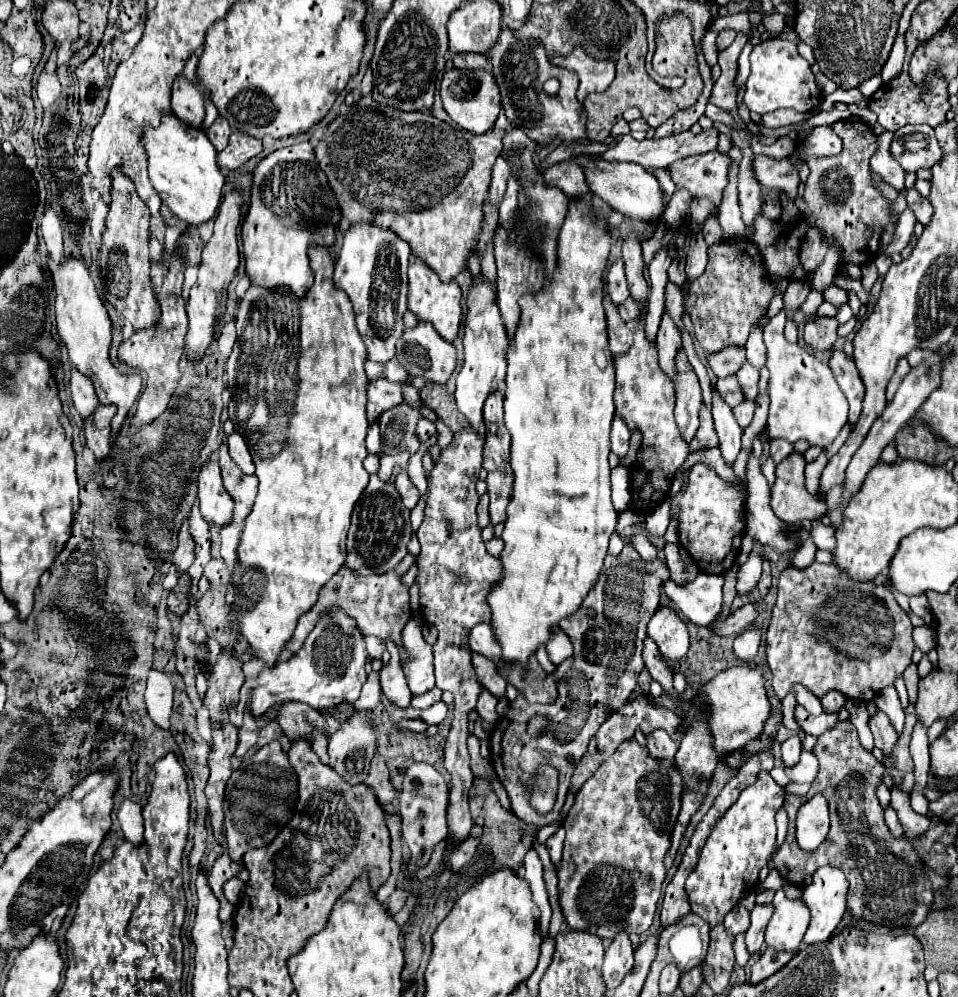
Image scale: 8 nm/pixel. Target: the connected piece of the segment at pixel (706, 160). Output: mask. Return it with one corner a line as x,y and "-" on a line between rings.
705,153
675,161
667,171
677,189
687,189
691,199
711,199
715,205
721,203
723,191
729,183
731,159
723,153

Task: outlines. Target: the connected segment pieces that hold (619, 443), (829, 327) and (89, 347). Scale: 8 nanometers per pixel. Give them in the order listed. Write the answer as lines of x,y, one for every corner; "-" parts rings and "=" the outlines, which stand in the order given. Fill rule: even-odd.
615,415
611,426
611,451
619,457
625,457
629,451
629,435
631,431
627,429
625,421
=
815,317
805,323
803,339
815,351
827,351
837,339
837,319
835,317
=
69,259
65,265
55,265
53,261
49,261
49,269
53,275
57,331
59,331
61,339
69,351
69,357
75,363
75,367
85,377
89,377
93,381
99,403
117,407
117,413
111,421
111,445
113,445
131,405
135,403
135,399
141,391
141,377
119,373
117,367
109,359
111,321
109,321
109,315
107,315
103,301
97,295
97,289
95,289
95,283
93,283
89,269
79,259

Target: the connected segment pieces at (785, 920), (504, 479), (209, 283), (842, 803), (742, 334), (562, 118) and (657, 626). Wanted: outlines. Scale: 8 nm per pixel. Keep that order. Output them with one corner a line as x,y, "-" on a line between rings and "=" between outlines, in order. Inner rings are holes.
785,899
775,907
775,913
765,931
765,945
779,951
795,951
803,941
809,925
809,909
801,899
=
495,391
491,393
491,397
487,397
485,407
483,407
483,419
485,419
485,453
483,453
483,467
487,469
487,493
489,493
489,517
491,523
489,525
497,525
497,523
505,523
507,519
507,505
511,501
511,485
513,485
513,469
511,469
511,437
503,425
503,393
=
239,189
227,191
223,197
223,203
219,207
219,213
215,217
215,229
213,237
203,249
203,259
199,265
199,277
195,285
191,287
189,299
187,299
187,315
189,315
189,329
185,337
185,347
187,347
187,359
195,361
201,359
203,351
209,347
215,335
215,325
225,313
225,301
227,301
227,285
235,277
237,265
239,265
239,249
237,249
237,227
241,221
241,205
243,205
243,195
=
839,721
833,729
825,731
819,739
817,745
813,749
815,757
819,759
819,775
817,779
811,783
811,789
805,797
797,797
797,795
787,795
785,801
785,811
789,813
789,831
785,837
785,843
779,847
779,851
773,857
773,865
775,871
779,871
779,875
793,885
803,887
803,879
813,875
813,871
821,865
833,865
839,867
845,877
849,879
849,893
847,893
847,909
851,911
851,915
855,919
863,919
875,925
883,925
883,927
917,927
927,919
927,913
931,909
933,903
933,889
931,889
931,881
925,875
923,869
923,859
919,855
919,851
913,847
911,841
907,839
895,839
891,835
891,831
887,829
885,821
883,821
883,809
877,801
875,789
881,783
881,775
883,775
883,765
881,761
877,761
867,749
861,747
859,737
857,737
857,729
851,721
-
817,793
821,793
827,803
831,805
831,831
825,839
825,845
819,845
819,849
815,851
803,851
799,849
797,841
795,841
795,817
797,817
797,809
807,803
811,797
815,797
=
723,241
711,245
709,265
697,279
687,277
684,260
673,260
668,269
668,279
677,285
689,283
685,311
691,315
695,337
707,353
717,353
729,345
743,347
751,327
767,313
767,305
775,289
785,291
789,285
787,279
781,279
779,285
771,285
761,253
751,241
=
503,27
493,49
487,53
487,61
493,65
493,77
501,91
501,105
513,127
523,129
527,137
537,143
551,143
555,137
561,141
585,139
585,109
575,97
579,85
577,73
551,65
541,41
519,39
509,27
-
549,77
555,77
561,83
555,97
549,97
543,91
543,83
=
659,607
647,625
647,637
657,643
661,655
669,661
677,661
689,651
687,625
671,607

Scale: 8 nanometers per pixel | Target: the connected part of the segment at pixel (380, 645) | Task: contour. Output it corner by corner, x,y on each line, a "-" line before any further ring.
365,635
365,645
367,645
367,653
373,659
381,659
381,653
385,651
385,643
373,635

